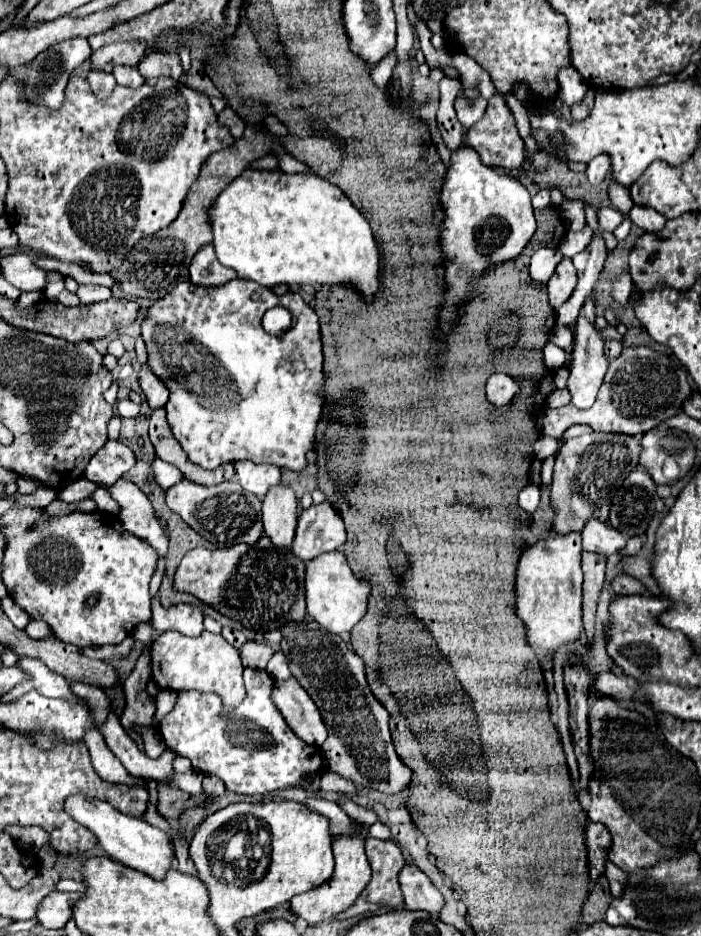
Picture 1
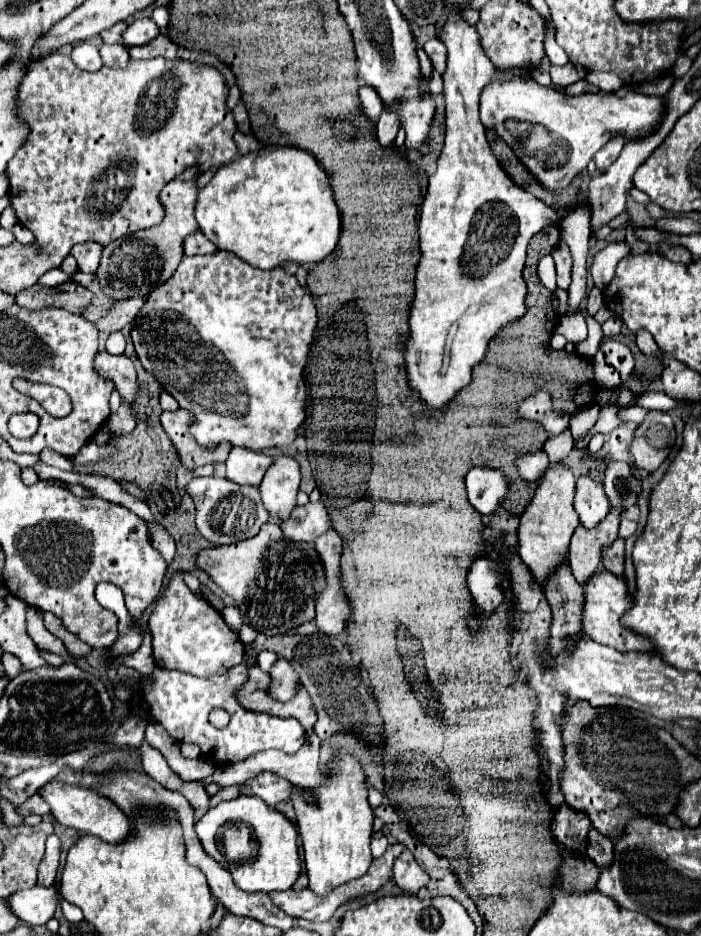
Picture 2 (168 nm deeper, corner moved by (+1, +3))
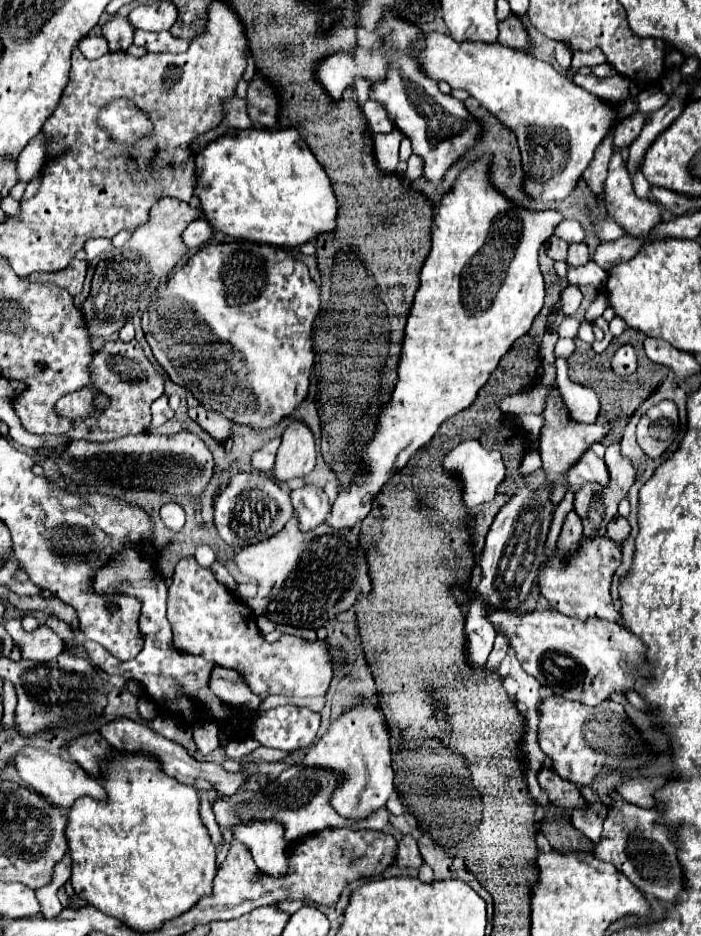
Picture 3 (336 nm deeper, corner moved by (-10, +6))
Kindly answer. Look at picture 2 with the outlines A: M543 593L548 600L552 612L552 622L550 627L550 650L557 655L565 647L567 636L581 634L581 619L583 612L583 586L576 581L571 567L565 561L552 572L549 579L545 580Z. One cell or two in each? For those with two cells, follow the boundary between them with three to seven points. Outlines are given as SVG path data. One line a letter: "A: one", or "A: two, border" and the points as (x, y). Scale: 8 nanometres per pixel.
A: one

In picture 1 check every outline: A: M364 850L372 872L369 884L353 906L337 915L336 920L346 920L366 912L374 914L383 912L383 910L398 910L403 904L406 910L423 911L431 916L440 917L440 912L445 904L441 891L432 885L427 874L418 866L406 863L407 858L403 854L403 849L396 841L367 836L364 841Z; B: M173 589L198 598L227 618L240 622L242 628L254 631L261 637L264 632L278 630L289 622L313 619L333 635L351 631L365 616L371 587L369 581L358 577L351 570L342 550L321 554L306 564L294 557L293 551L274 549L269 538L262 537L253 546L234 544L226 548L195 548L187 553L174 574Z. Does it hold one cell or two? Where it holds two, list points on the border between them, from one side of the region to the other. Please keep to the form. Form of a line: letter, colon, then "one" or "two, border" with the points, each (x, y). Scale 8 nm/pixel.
A: two, border (406, 863), (400, 870), (397, 878), (404, 903)
B: two, border (305, 564), (304, 598), (305, 614), (307, 617)

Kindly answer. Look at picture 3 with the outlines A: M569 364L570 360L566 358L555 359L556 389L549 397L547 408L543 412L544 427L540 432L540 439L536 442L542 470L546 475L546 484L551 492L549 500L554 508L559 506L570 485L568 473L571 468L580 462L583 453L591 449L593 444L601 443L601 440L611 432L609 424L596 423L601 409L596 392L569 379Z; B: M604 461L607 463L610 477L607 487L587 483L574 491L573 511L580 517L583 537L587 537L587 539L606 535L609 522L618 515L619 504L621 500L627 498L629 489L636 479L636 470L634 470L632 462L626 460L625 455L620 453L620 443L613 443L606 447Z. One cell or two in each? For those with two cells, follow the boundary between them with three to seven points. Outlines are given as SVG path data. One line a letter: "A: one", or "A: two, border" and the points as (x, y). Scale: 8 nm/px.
A: two, border (556, 389), (566, 408), (577, 420), (587, 424), (595, 423)
B: one

